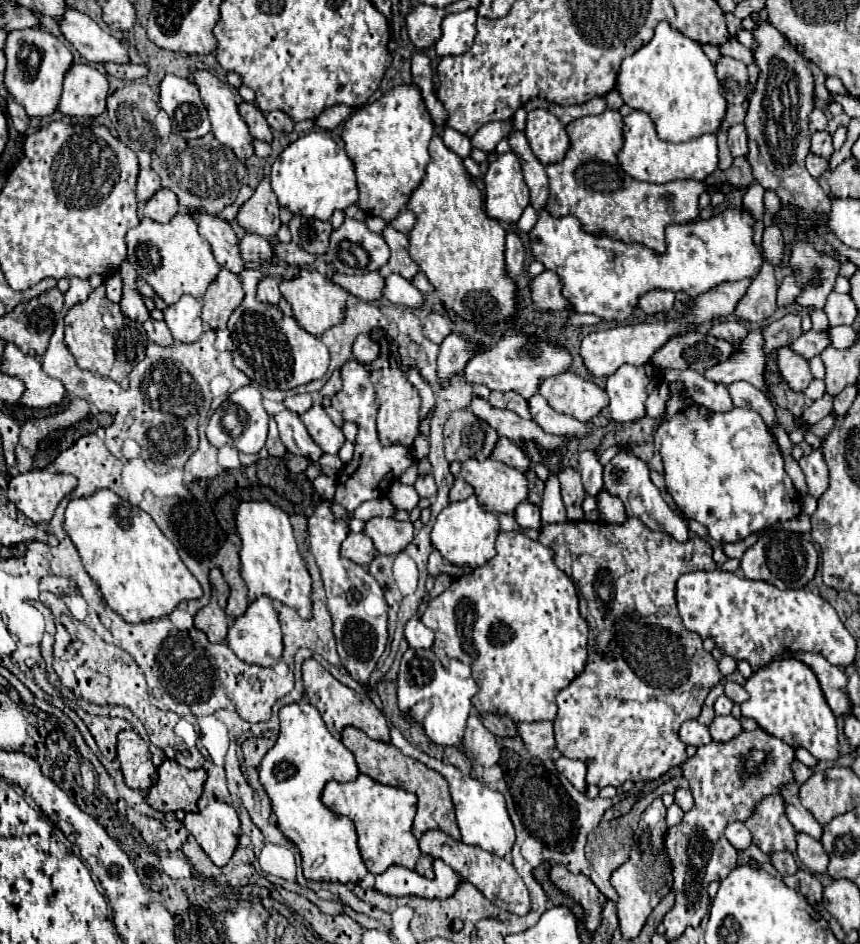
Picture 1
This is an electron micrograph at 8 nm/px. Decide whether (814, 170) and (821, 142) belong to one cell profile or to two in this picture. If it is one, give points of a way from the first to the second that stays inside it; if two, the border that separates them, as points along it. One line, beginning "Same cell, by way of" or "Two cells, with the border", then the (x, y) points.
Two cells, with the border (810, 152), (812, 152), (814, 155), (819, 155), (820, 157), (829, 160)

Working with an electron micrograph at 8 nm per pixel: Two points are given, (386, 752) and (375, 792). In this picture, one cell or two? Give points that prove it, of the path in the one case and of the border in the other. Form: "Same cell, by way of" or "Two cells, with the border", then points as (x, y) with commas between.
Two cells, with the border (359, 774), (368, 775), (368, 777), (378, 781), (378, 783), (382, 783), (382, 785), (401, 787), (406, 789), (406, 791), (415, 793), (416, 796)

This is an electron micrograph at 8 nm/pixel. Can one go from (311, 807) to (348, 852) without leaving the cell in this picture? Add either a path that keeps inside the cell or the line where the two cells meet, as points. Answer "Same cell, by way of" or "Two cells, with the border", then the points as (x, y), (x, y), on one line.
Same cell, by way of (324, 834)

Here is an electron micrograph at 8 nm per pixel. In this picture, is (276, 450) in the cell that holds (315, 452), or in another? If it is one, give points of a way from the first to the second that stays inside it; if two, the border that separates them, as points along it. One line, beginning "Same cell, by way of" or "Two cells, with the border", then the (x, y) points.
Two cells, with the border (271, 418), (274, 418), (274, 421), (276, 422), (280, 434), (280, 439), (282, 440), (282, 444), (286, 446), (286, 450), (288, 452)

